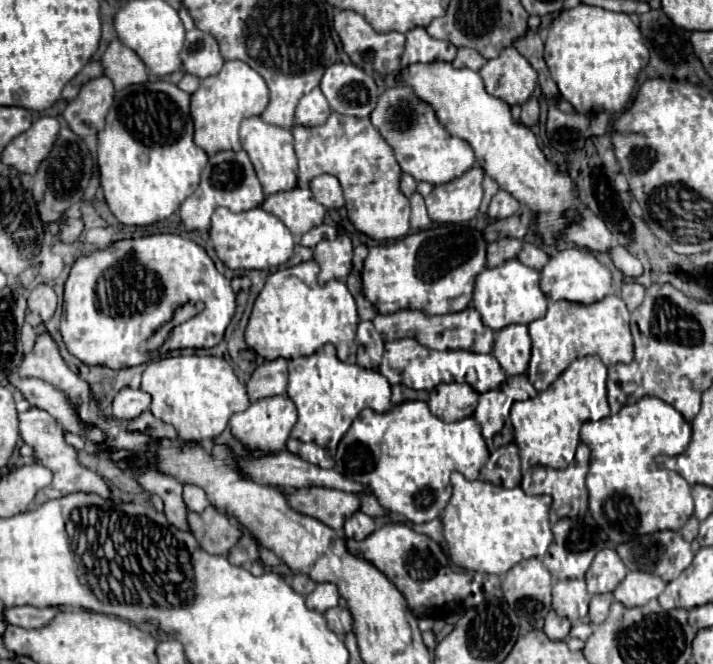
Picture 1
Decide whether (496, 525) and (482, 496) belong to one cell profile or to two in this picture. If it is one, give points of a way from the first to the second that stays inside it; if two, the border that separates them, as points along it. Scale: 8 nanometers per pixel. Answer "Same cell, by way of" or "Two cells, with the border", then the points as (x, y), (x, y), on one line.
Same cell, by way of (491, 518)

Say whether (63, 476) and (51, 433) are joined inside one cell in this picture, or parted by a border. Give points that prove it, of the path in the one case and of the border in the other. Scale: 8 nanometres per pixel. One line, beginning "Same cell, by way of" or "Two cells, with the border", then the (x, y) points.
Same cell, by way of (67, 454)

